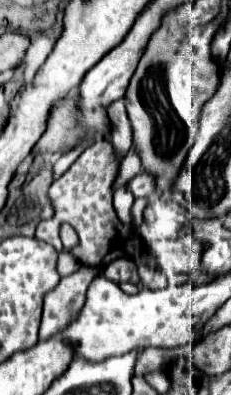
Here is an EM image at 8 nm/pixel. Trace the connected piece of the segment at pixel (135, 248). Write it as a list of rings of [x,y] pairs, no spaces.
[[[109,138],[85,148],[81,156],[69,166],[69,170],[51,184],[49,200],[53,206],[53,216],[39,222],[35,238],[51,244],[57,252],[61,252],[63,244],[59,238],[59,228],[61,224],[71,224],[81,240],[79,246],[73,248],[73,254],[83,266],[105,268],[105,264],[111,264],[117,258],[139,258],[145,252],[143,240],[131,226],[117,218],[113,208],[113,184],[119,176],[119,164],[121,158],[117,156]]]

